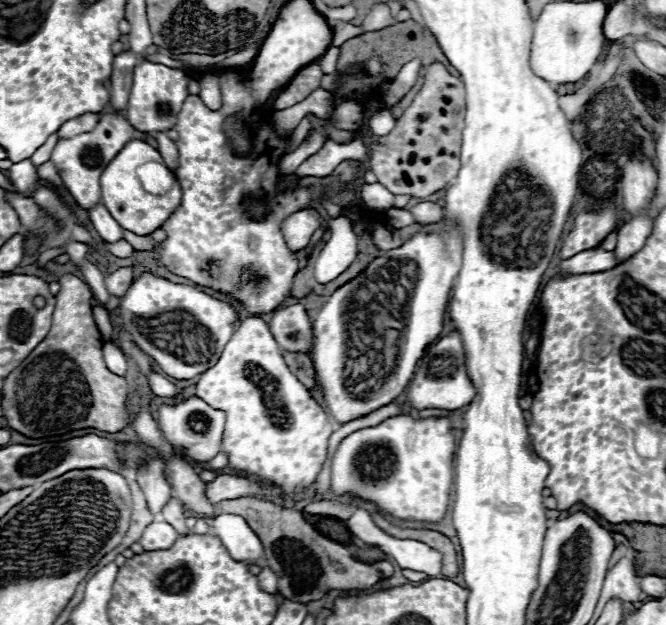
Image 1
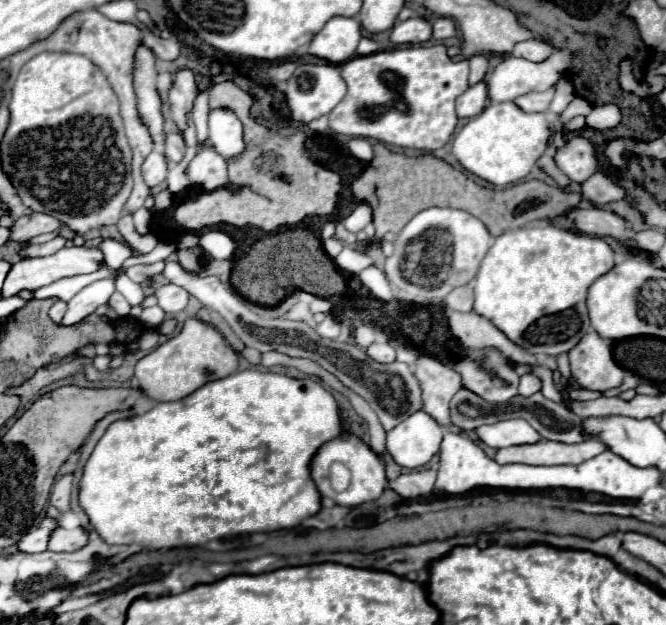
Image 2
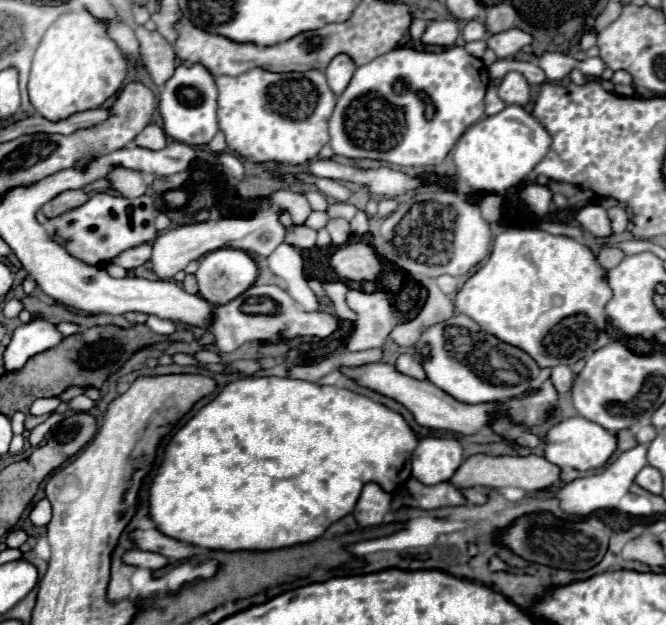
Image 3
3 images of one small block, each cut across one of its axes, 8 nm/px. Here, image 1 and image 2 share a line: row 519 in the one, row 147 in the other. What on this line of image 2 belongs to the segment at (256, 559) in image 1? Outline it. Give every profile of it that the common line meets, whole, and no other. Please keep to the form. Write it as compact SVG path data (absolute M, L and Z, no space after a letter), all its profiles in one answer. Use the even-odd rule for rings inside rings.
M230 108L210 110L208 124L210 124L210 142L218 154L230 158L244 150L242 122L234 110Z

